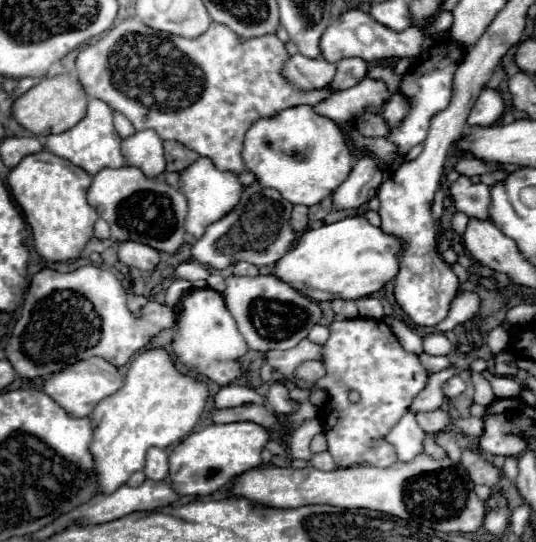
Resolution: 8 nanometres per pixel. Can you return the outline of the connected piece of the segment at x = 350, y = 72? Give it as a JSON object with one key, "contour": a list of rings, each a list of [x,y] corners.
{"contour":[[[343,58],[337,62],[337,74],[329,84],[333,90],[345,90],[355,86],[367,74],[367,62],[363,58]]]}

